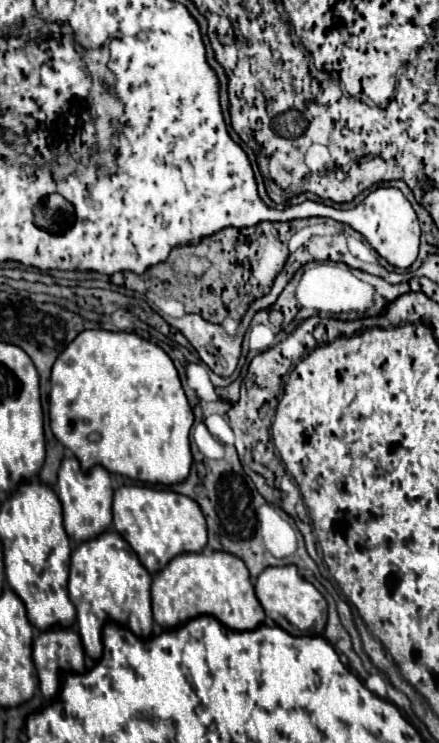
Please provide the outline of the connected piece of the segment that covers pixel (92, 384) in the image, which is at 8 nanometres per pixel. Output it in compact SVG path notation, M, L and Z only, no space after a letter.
M84 330L80 332L66 348L64 352L58 356L58 360L54 362L54 368L52 368L52 376L50 376L50 384L52 384L52 390L50 390L50 398L48 398L48 412L50 412L50 428L54 432L54 436L74 452L74 456L80 460L82 468L84 470L90 470L92 466L104 466L108 472L116 472L116 474L122 474L122 476L128 476L132 480L142 480L142 482L152 482L152 484L174 484L178 480L184 480L186 478L186 472L190 472L190 464L192 464L192 452L190 452L190 440L188 440L188 434L190 434L190 426L194 422L194 416L192 416L192 408L186 400L186 394L184 394L184 388L180 384L180 376L178 376L178 370L174 368L172 360L168 358L168 354L158 348L156 344L150 344L148 340L136 336L136 334L130 334L130 332L110 332L110 330Z

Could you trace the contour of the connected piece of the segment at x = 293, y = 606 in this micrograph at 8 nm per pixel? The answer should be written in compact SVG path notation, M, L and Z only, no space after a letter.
M294 564L266 568L256 580L256 596L258 596L266 616L272 618L282 630L286 630L290 634L294 634L294 632L312 634L312 636L324 634L324 626L326 626L326 618L328 618L326 600L310 582L306 582L300 576L300 572Z

